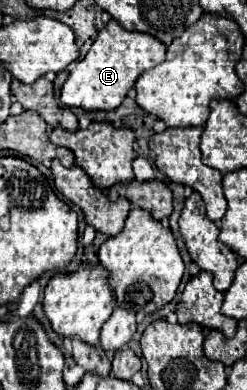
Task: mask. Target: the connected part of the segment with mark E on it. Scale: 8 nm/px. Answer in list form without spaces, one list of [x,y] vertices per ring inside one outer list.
[[[109,20],[97,34],[87,56],[75,64],[61,88],[63,106],[79,106],[85,110],[113,110],[121,104],[137,76],[165,58],[165,44],[145,32],[125,30],[117,20]]]

